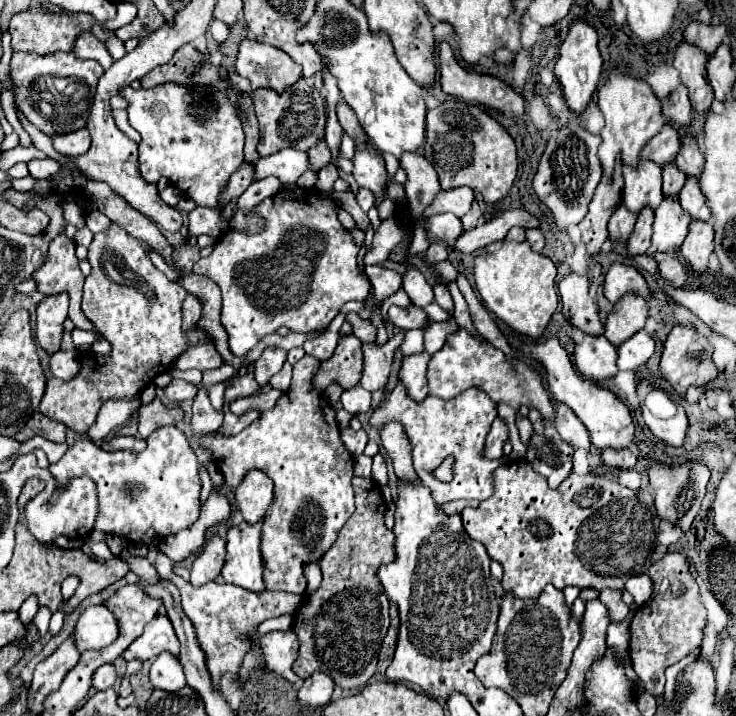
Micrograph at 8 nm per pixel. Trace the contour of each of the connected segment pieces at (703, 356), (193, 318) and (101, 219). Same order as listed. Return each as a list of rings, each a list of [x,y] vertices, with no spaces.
[[[676,325],[666,343],[664,343],[664,351],[662,351],[662,361],[660,361],[660,373],[662,373],[662,379],[666,383],[670,383],[670,387],[678,393],[680,399],[686,397],[686,391],[690,387],[708,387],[716,377],[718,377],[718,369],[712,361],[712,353],[714,353],[714,347],[710,345],[710,341],[698,333],[696,329],[692,327],[684,327],[684,325]]]
[[[188,294],[182,304],[182,329],[186,331],[191,325],[197,323],[202,314],[202,302],[194,295]]]
[[[90,211],[86,215],[86,225],[88,225],[88,229],[92,233],[100,233],[100,231],[106,231],[112,225],[112,221],[104,213],[100,213],[100,211]]]

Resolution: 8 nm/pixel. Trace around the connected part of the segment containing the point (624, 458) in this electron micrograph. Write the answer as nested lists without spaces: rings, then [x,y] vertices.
[[[604,449],[602,461],[604,461],[604,465],[608,465],[608,467],[612,467],[612,469],[634,469],[634,465],[636,465],[636,455],[634,455],[630,449],[624,449],[624,451]]]

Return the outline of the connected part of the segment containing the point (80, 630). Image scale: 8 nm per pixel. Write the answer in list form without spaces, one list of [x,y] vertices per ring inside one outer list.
[[[104,605],[88,607],[76,623],[74,637],[76,637],[76,647],[80,651],[104,649],[112,645],[118,637],[116,617]]]

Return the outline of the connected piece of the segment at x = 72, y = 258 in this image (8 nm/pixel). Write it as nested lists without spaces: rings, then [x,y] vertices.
[[[66,237],[62,239],[54,239],[50,249],[48,249],[48,257],[46,257],[46,263],[32,275],[38,283],[38,291],[44,293],[44,295],[54,295],[54,293],[60,293],[60,291],[68,291],[70,293],[70,319],[74,323],[74,327],[78,329],[84,329],[84,331],[92,331],[96,335],[96,341],[92,343],[92,351],[98,353],[98,355],[108,355],[110,353],[110,341],[92,325],[92,321],[88,321],[80,309],[80,303],[82,303],[82,287],[84,287],[84,275],[78,267],[78,257],[74,253],[74,243],[68,241]]]

